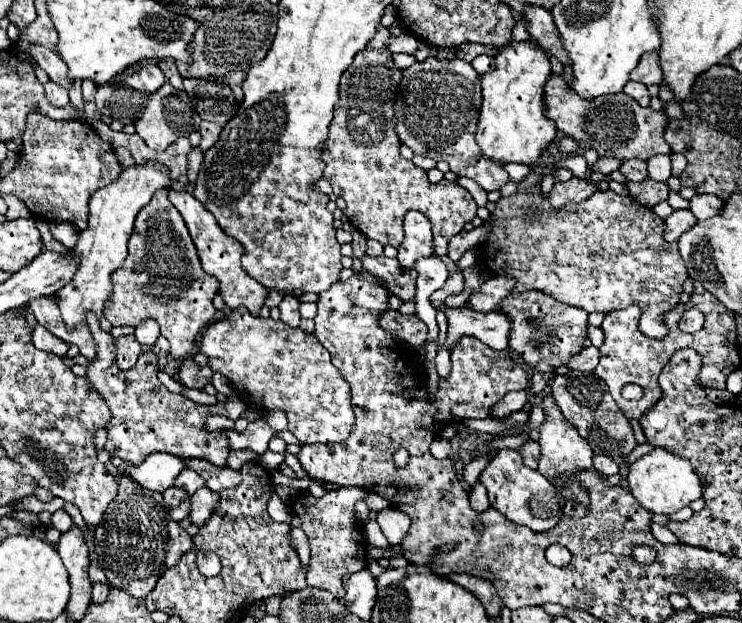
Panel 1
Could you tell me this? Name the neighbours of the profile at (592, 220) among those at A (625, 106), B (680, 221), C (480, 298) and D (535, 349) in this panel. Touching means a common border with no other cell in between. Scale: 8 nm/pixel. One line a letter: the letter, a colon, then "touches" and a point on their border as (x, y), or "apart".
A: apart
B: touches (664, 236)
C: touches (508, 275)
D: touches (553, 298)

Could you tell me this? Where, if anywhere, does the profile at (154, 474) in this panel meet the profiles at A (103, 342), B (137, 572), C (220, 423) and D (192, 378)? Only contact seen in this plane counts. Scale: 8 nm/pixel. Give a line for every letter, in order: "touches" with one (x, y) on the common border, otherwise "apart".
A: touches (157, 451)
B: touches (141, 484)
C: apart
D: apart

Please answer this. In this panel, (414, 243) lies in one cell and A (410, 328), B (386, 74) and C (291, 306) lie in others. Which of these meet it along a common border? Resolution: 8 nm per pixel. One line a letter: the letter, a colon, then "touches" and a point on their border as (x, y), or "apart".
A: apart
B: touches (428, 221)
C: apart

